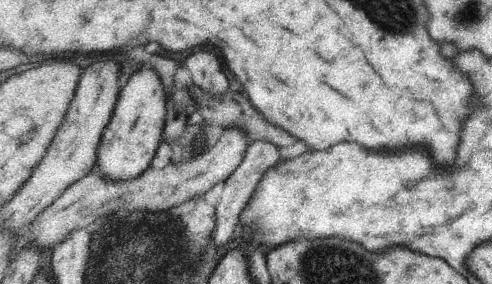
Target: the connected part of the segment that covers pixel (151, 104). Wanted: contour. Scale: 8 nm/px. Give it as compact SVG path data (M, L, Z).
M142 68L125 82L124 92L116 106L116 114L102 138L98 168L110 180L134 180L140 178L154 162L159 152L164 133L166 132L166 116L168 116L168 100L164 91L164 82L156 70Z

